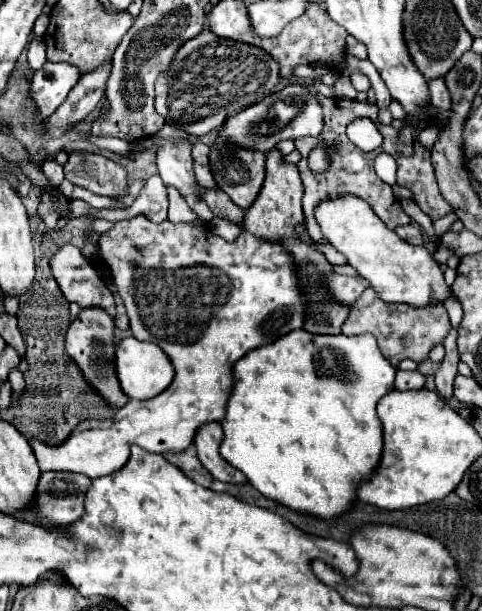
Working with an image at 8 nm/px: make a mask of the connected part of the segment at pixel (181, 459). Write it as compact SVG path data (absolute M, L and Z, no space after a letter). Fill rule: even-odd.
M194 445L188 447L188 449L182 451L182 453L174 453L174 455L166 453L164 457L170 459L172 465L180 467L180 469L182 469L190 479L194 479L196 483L200 483L200 485L204 485L204 487L210 487L212 475L202 467L200 459L196 457L196 449L194 449Z

